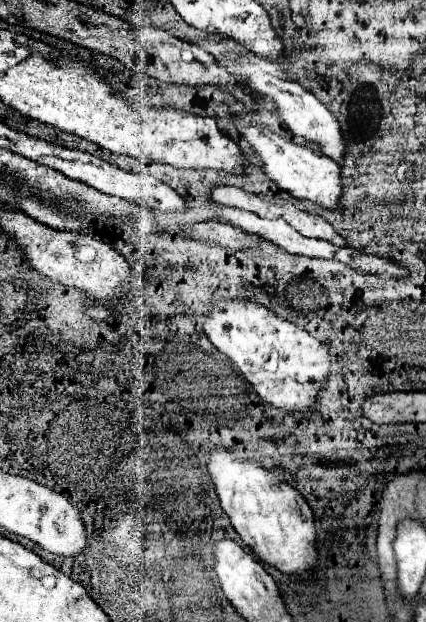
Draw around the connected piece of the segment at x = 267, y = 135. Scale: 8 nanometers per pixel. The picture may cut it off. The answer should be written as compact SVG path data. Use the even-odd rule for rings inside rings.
M233 116L233 122L239 130L239 134L243 136L245 142L249 142L249 146L259 154L259 158L265 162L265 170L267 176L281 188L287 190L289 194L293 194L297 200L305 200L317 208L335 212L341 208L341 194L343 194L343 180L341 180L341 166L331 160L331 158L323 158L317 156L313 150L293 144L289 138L279 136L275 132L271 132L265 126L251 126L245 124L243 120L239 120L237 116Z

